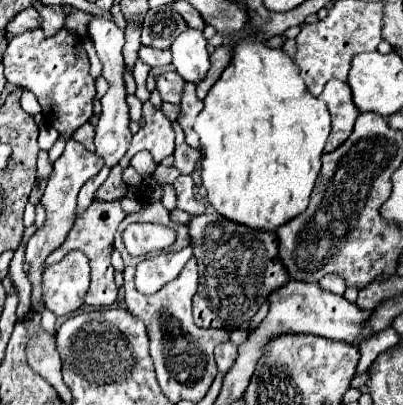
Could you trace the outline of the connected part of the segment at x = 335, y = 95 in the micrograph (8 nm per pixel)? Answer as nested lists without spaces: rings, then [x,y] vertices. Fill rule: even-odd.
[[[341,80],[327,82],[319,98],[325,100],[333,120],[333,130],[331,130],[329,142],[325,144],[325,152],[333,152],[351,136],[353,124],[359,114],[357,114],[357,108],[353,106],[353,100],[349,98],[349,84]]]

